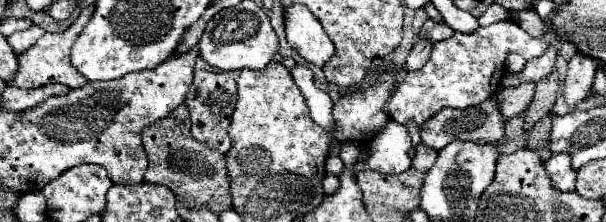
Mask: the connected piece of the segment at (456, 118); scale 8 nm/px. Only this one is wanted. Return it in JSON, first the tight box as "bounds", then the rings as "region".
{"bounds":[422,91,504,151],"region":[[[498,91],[482,105],[466,109],[466,111],[458,111],[458,109],[442,109],[434,119],[430,119],[430,123],[426,123],[426,127],[422,129],[422,143],[428,145],[434,151],[444,149],[448,143],[452,141],[474,141],[474,143],[492,143],[504,137],[504,121],[500,117],[500,111],[496,107],[496,95]]]}

